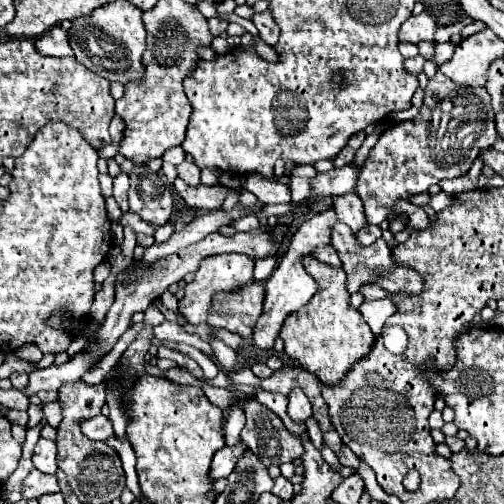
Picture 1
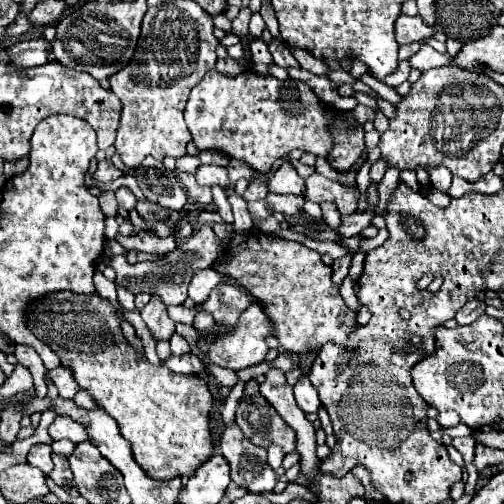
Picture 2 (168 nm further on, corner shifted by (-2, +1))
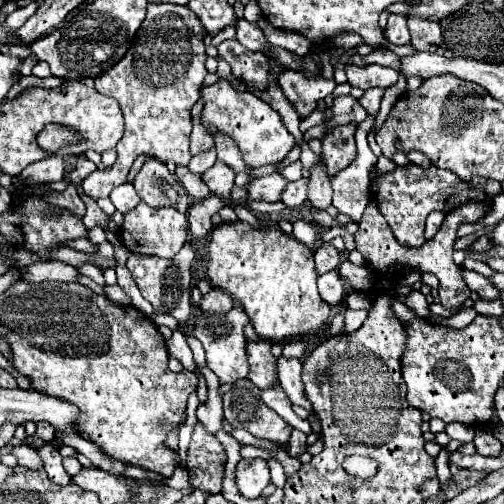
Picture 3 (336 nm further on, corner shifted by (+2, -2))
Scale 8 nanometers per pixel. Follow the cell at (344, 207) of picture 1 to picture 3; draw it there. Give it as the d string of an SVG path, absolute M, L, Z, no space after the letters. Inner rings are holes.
M300 178L296 182L290 182L290 186L282 194L282 202L288 208L302 208L308 198L308 180Z

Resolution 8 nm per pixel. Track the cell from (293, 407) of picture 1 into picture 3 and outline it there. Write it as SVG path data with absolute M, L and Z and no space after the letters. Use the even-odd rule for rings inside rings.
M280 358L278 360L278 378L280 378L280 386L286 392L286 396L290 398L292 404L306 408L308 412L314 412L312 402L306 398L304 392L304 384L300 378L302 372L302 364L298 358Z

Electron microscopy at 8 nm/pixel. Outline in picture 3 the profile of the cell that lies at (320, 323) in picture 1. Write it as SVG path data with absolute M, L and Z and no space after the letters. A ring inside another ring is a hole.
M238 220L212 230L208 254L208 278L212 286L222 288L240 302L262 340L282 344L292 338L314 334L328 324L332 306L318 294L314 254L296 238L274 226L256 230Z

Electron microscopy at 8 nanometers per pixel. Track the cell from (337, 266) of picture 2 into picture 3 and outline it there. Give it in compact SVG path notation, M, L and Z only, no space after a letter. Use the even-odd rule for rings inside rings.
M326 272L324 276L318 278L318 292L322 296L324 302L328 302L330 306L338 306L344 298L344 286L342 286L342 278L338 276L338 272Z

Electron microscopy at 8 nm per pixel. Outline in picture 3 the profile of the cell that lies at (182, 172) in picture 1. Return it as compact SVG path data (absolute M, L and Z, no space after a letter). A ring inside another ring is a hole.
M218 160L210 170L206 170L202 174L202 180L210 188L212 194L216 194L222 200L230 200L230 192L232 192L232 186L234 186L234 176L236 176L236 172L230 170L224 162Z

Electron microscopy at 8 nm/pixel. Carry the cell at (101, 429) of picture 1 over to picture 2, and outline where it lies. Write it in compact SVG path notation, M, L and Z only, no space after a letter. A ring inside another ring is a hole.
M56 417L54 423L50 425L48 433L50 433L50 437L54 441L58 441L58 439L70 439L72 443L82 443L82 441L88 439L88 433L86 433L84 425L72 421L72 419L66 419L66 417Z

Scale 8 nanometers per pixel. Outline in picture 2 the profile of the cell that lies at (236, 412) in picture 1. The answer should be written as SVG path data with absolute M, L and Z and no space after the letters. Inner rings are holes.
M238 425L226 427L220 439L220 451L230 465L234 483L248 487L250 493L266 493L276 485L276 475L266 463L266 449L252 445Z

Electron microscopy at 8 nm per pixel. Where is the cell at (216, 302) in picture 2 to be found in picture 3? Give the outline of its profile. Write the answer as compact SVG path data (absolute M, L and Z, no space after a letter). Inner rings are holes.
M212 288L200 302L200 308L204 312L218 312L218 314L226 314L232 306L234 306L232 296L220 288Z

